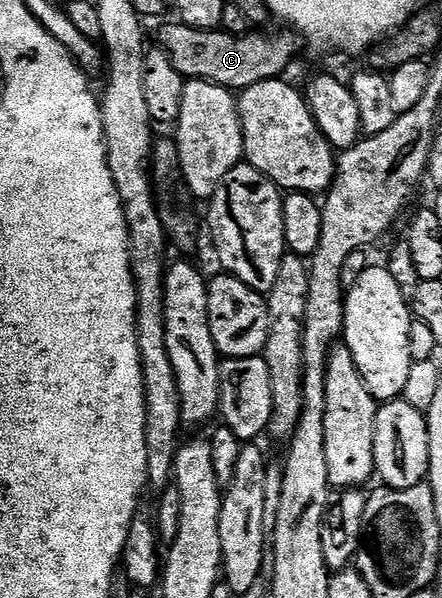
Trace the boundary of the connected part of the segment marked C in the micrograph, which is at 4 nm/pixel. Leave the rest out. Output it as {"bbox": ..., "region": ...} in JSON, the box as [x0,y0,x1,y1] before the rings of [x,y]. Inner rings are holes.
{"bbox":[156,22,299,90],"region":[[[174,22],[158,30],[156,43],[171,58],[181,76],[191,80],[210,80],[224,88],[240,90],[255,86],[255,82],[278,79],[297,56],[299,40],[292,31],[265,31],[269,30],[253,30],[243,36],[233,36],[224,30],[192,28]]]}

